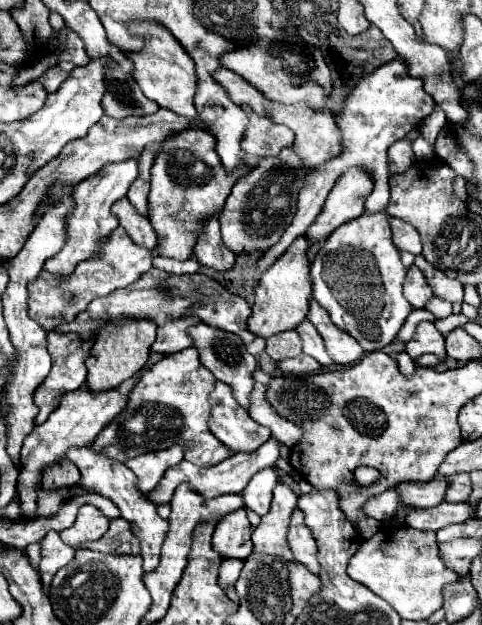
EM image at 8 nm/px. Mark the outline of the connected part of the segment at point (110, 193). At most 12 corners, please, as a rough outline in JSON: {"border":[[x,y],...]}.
{"border":[[137,158],[103,166],[73,188],[67,242],[45,262],[71,274],[119,226],[111,206],[137,178]]}

